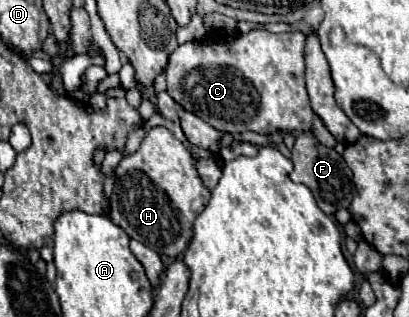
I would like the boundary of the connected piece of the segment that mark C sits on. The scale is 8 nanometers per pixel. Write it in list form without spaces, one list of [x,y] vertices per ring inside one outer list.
[[[251,30],[241,36],[221,36],[215,40],[187,42],[181,44],[171,56],[167,64],[167,94],[183,106],[187,112],[203,118],[207,124],[215,126],[221,132],[241,134],[241,132],[257,132],[257,134],[273,134],[277,130],[283,132],[305,132],[313,126],[313,110],[309,106],[307,90],[305,90],[305,46],[307,34],[295,30],[287,34],[273,34],[267,30]]]

